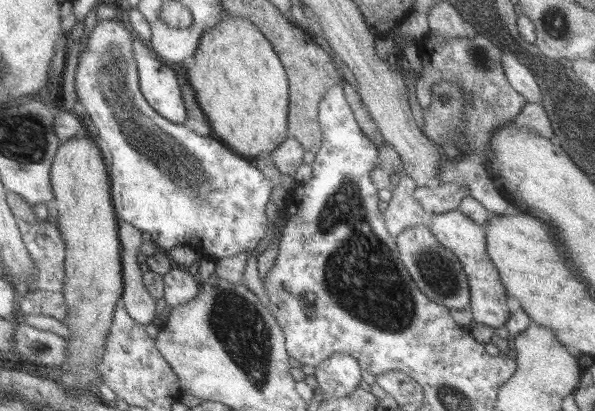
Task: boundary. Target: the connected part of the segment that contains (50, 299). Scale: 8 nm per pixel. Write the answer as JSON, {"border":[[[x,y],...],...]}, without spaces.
{"border":[[[32,291],[21,300],[23,316],[44,315],[51,316],[64,323],[68,308],[61,292]]]}

